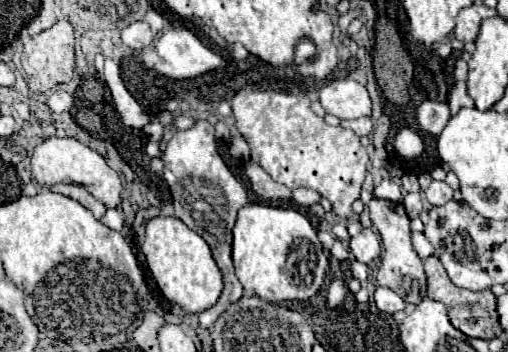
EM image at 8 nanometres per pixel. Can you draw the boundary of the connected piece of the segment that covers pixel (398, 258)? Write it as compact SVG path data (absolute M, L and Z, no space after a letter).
M373 198L369 202L369 214L371 214L373 226L379 230L383 238L383 250L385 250L377 272L377 284L391 288L407 304L419 304L427 296L427 280L425 280L423 262L411 246L411 228L409 228L411 222L409 222L409 216L405 214L405 206L401 202Z

